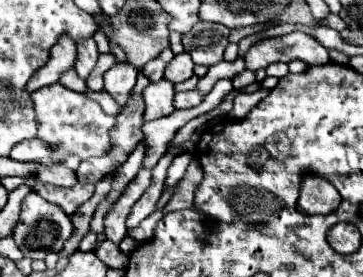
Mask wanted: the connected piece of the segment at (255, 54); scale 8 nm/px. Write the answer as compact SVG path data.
M290 32L276 38L266 38L254 44L244 56L246 68L252 72L266 68L274 62L288 64L292 60L304 60L308 66L330 62L328 50L318 40L304 32Z

